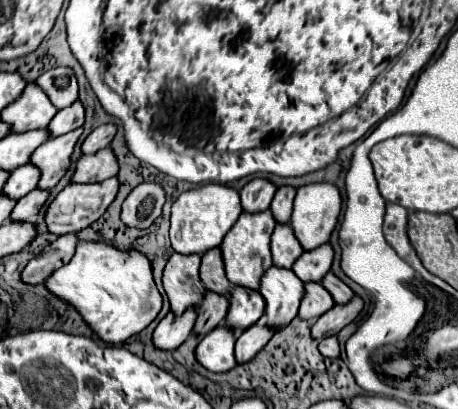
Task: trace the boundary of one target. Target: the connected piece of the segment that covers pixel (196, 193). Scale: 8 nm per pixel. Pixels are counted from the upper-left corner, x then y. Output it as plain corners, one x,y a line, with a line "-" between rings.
206,183
202,187
194,187
184,191
172,205
172,225
170,225
170,239
176,253
190,255
190,253
206,253
212,247
218,247
230,227
236,223
238,215
242,213
240,207
240,193
228,185
220,183

